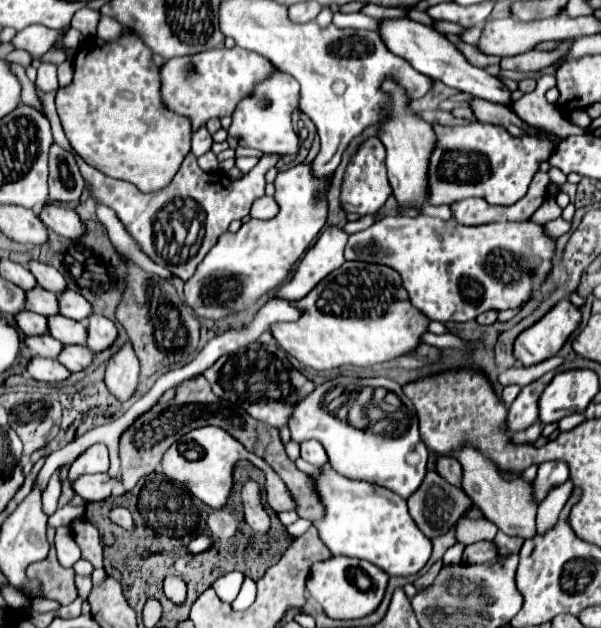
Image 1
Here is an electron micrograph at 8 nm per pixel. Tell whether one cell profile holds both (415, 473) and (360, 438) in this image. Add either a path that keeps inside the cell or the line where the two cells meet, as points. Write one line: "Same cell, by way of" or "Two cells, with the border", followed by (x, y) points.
Same cell, by way of (386, 457)

